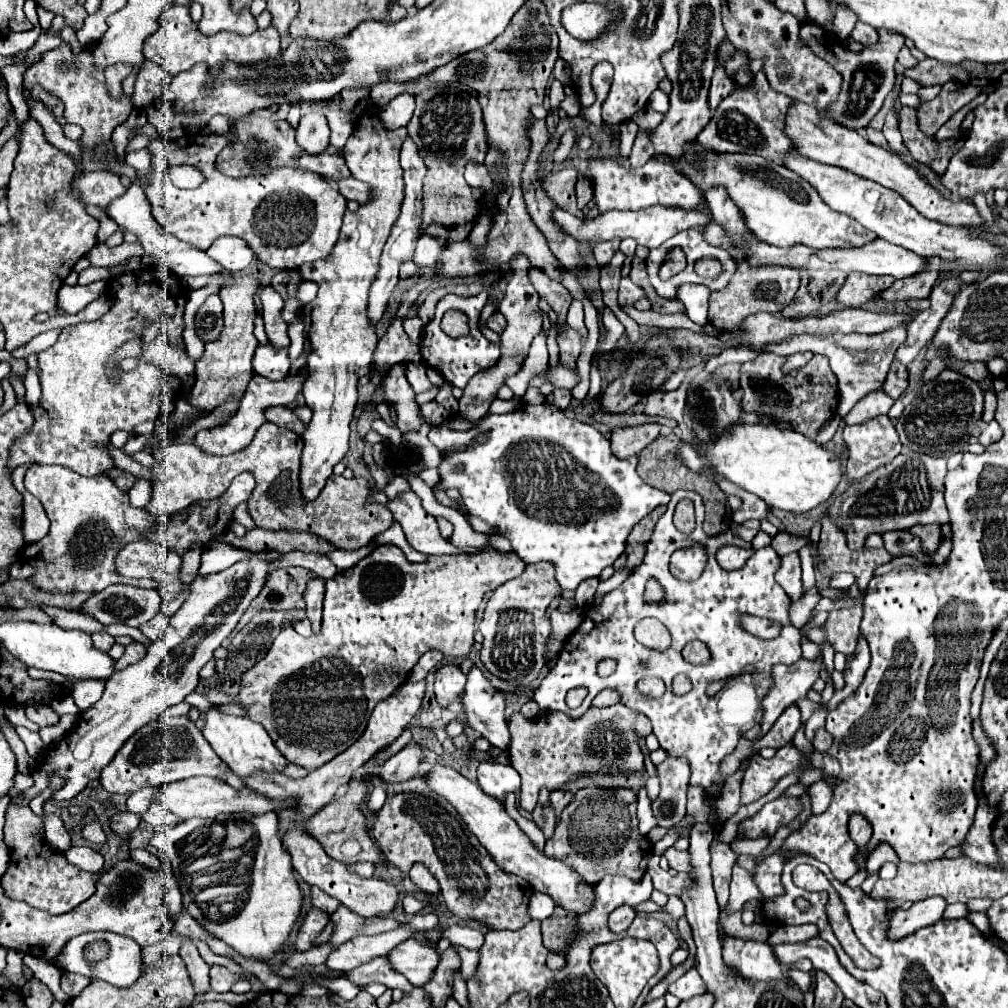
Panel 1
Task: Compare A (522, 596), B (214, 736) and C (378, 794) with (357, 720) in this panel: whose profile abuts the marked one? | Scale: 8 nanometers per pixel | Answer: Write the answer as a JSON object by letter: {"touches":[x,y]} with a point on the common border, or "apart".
{"A":{"touches":[506,580]},"B":{"touches":[269,737]},"C":"apart"}

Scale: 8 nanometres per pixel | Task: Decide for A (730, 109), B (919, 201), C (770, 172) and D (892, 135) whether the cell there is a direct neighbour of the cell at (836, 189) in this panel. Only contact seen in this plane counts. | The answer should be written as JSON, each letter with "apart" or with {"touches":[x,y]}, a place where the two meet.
{"A":{"touches":[785,154]},"B":{"touches":[882,185]},"C":{"touches":[828,204]},"D":"apart"}

